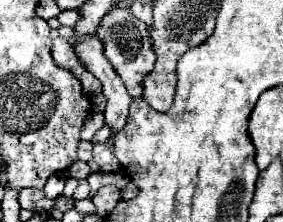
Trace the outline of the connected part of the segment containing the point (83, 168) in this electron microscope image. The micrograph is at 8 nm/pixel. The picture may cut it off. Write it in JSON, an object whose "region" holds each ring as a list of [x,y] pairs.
{"region":[[[77,161],[68,168],[68,174],[70,177],[77,180],[87,179],[91,174],[91,169],[87,163]]]}

